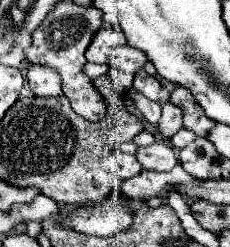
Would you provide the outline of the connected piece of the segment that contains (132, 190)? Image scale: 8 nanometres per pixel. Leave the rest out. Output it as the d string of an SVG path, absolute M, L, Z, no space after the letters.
M178 165L176 169L168 171L168 173L158 173L158 171L142 171L140 175L126 179L124 181L124 195L130 199L152 199L158 197L162 189L172 187L172 185L184 185L184 183L194 183L198 179L190 177L188 173L184 173L184 169Z

